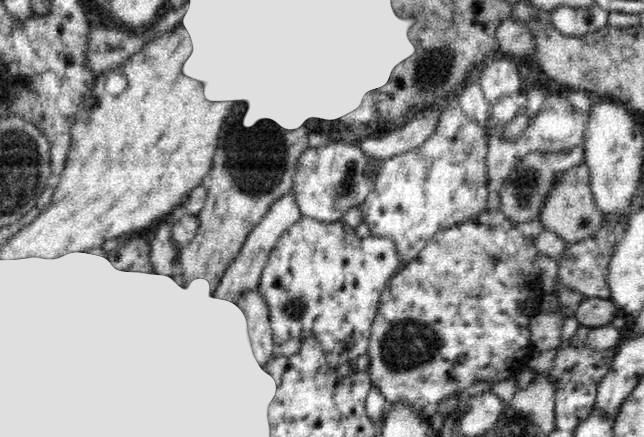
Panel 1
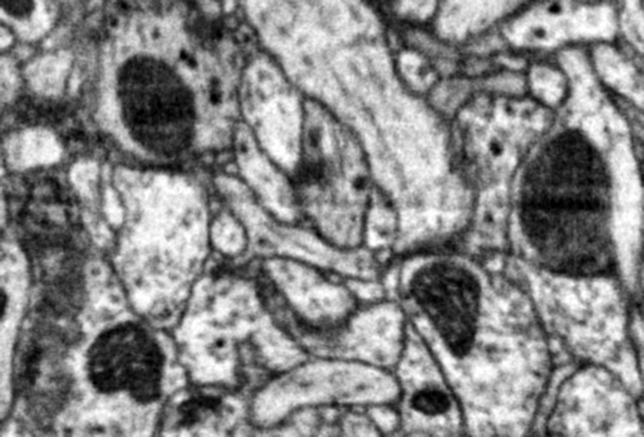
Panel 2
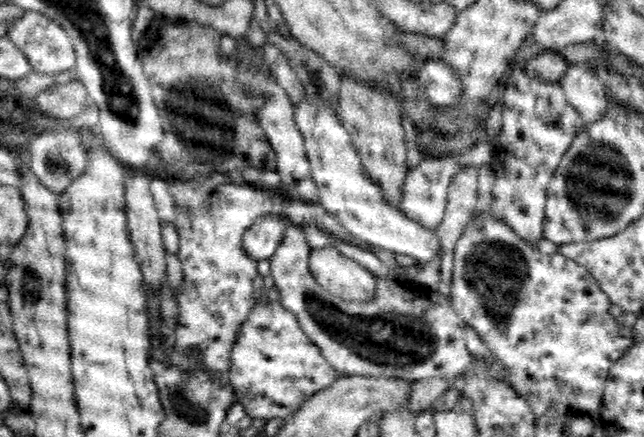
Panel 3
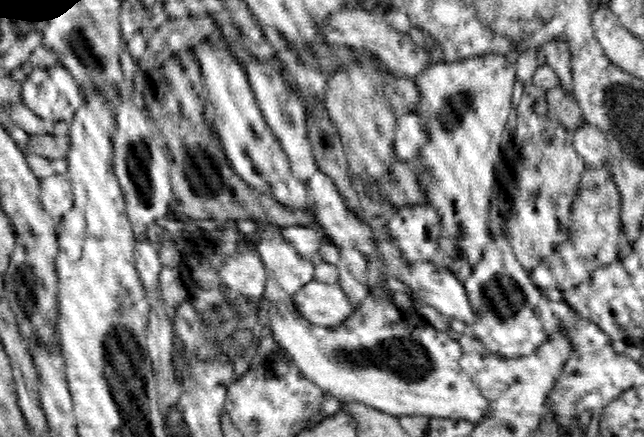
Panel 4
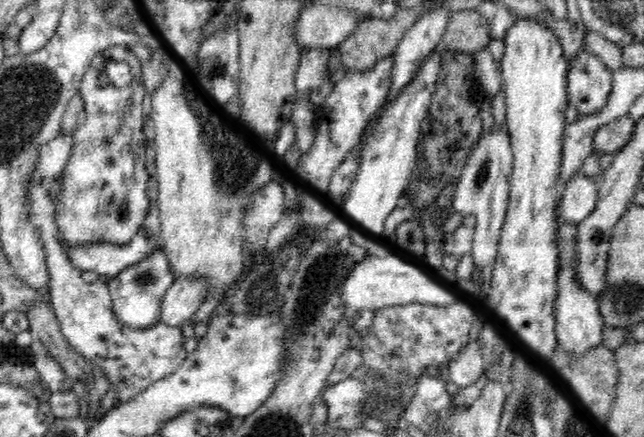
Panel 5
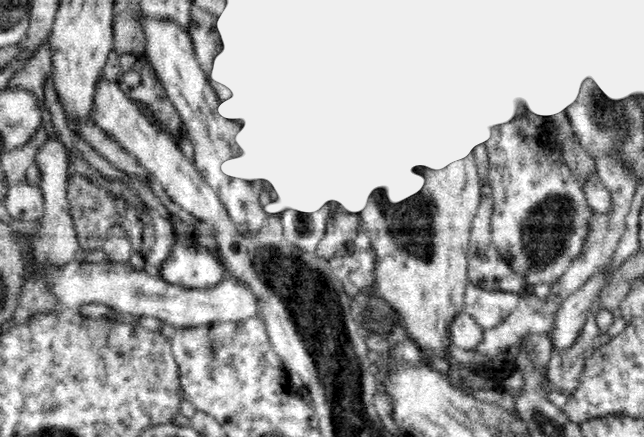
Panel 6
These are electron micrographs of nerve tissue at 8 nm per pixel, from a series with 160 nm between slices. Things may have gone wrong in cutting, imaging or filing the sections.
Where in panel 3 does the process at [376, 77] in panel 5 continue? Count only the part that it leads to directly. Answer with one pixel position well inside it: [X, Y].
[283, 73]

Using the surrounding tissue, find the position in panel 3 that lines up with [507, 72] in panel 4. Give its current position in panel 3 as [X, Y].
[505, 49]

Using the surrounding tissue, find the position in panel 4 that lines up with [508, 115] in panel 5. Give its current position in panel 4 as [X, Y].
[126, 139]

